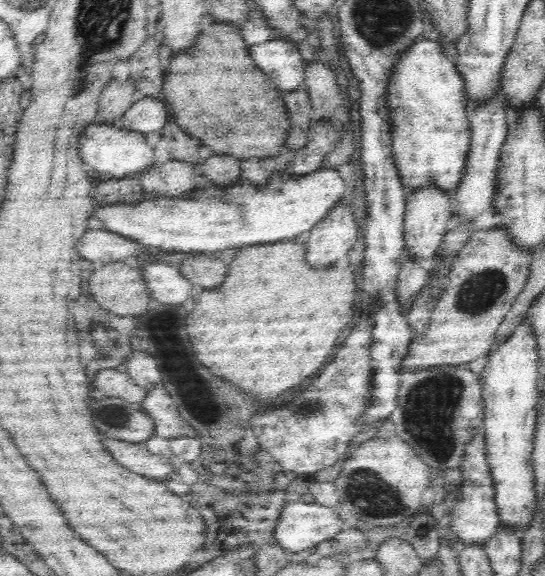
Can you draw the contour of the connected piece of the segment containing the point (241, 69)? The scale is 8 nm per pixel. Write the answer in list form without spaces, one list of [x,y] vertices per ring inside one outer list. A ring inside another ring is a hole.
[[[208,21],[200,36],[196,38],[196,44],[186,54],[172,56],[170,69],[163,74],[163,95],[170,104],[175,123],[186,134],[202,140],[202,144],[214,152],[214,156],[197,165],[199,172],[210,182],[222,186],[232,186],[240,180],[241,168],[238,160],[271,159],[278,156],[285,148],[290,128],[290,117],[282,100],[283,94],[280,94],[276,90],[276,85],[254,66],[248,52],[248,46],[244,44],[240,30],[223,22]]]

